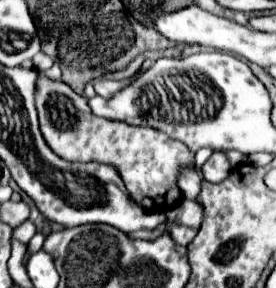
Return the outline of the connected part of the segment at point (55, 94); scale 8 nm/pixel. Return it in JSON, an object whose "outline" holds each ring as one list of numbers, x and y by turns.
{"outline":[[44,76,36,84,36,108,40,116,40,130,46,144,68,162,102,162,114,164,126,188,130,200,142,206,144,210,162,212,174,208,182,192,178,188,178,174,184,166,196,168,194,152,190,152,178,140,168,138,164,132,148,126,130,126,124,122,112,122,92,114,86,96,76,94,62,80,54,82]]}

